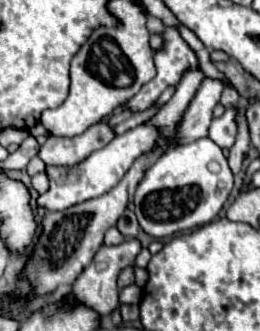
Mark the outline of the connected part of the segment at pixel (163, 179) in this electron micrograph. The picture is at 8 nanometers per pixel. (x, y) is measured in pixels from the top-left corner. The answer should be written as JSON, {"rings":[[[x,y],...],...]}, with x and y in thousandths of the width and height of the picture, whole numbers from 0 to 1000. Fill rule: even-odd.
{"rings":[[[769,417],[731,435],[669,441],[608,477],[608,489],[562,520],[554,544],[523,568],[515,640],[562,707],[592,719],[631,719],[669,701],[815,671],[838,653],[846,628],[869,616],[892,562],[900,532],[846,441],[808,429],[808,417]],[[808,489],[831,489],[838,514],[808,514]]]}

